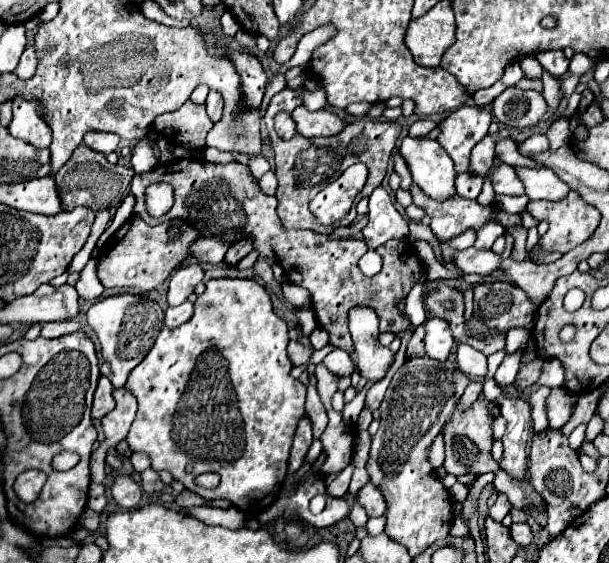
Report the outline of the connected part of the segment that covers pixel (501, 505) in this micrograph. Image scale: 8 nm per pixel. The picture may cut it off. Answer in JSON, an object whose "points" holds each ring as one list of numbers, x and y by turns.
{"points":[[499,493,497,501,489,507,489,517,491,517,493,521,503,521,503,517,505,517,509,511,511,511,509,499,507,499,503,493]]}

